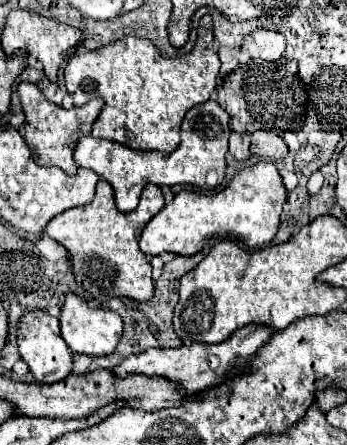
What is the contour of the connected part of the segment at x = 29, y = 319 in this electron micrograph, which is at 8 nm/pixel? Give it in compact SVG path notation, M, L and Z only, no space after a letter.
M33 309L19 319L17 349L19 349L21 359L29 365L29 371L33 373L35 381L39 383L57 383L59 379L65 379L67 375L71 375L73 353L59 333L59 319L51 317L47 311Z

